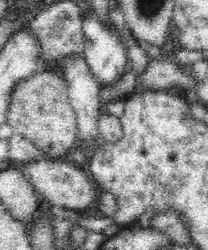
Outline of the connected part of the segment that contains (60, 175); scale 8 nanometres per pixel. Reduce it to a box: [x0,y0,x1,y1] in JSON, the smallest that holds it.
[20,155,101,211]

